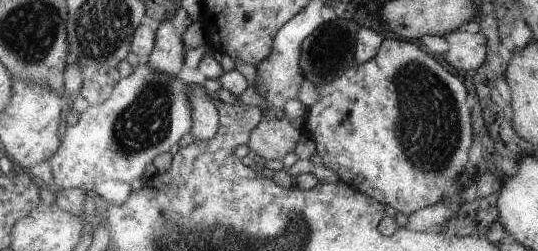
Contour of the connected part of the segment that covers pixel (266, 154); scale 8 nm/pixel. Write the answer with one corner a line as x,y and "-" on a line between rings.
288,116
283,119
262,119
252,131
250,150
264,160
283,160
294,152
305,128
298,128

